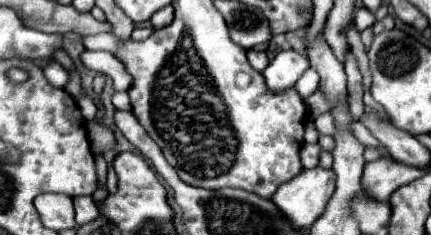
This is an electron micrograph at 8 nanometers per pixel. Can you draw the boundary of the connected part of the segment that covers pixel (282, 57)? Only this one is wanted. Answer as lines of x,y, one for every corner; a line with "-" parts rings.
288,49
276,53
276,57
270,61
270,65
264,69
262,75
266,77
266,85
272,91
282,91
292,87
308,67
310,63
306,63
304,55

